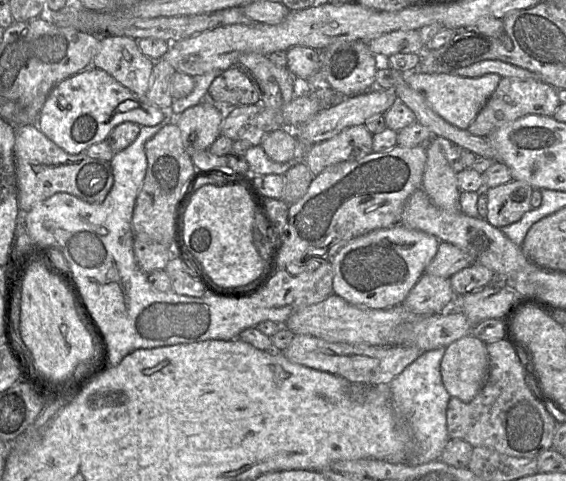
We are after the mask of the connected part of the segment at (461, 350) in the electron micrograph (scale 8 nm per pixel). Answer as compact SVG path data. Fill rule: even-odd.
M472 334L445 348L440 364L442 381L450 396L470 402L481 391L489 374L486 343Z

